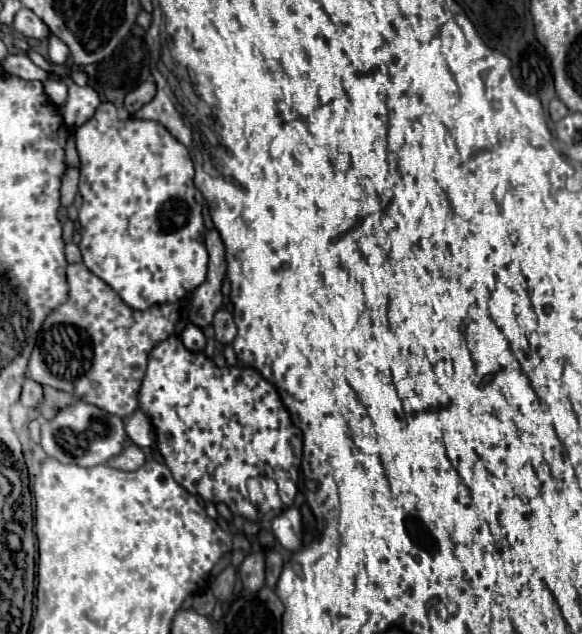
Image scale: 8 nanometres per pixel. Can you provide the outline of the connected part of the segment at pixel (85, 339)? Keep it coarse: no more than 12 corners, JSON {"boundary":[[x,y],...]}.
{"boundary":[[84,264],[42,324],[28,378],[138,410],[174,304],[130,308]]}

